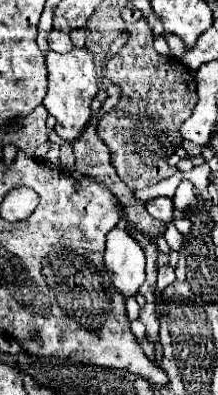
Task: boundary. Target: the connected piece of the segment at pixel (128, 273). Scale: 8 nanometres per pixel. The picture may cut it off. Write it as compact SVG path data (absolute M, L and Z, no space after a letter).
M113 227L107 235L105 269L123 299L139 293L145 281L145 253L123 227Z

